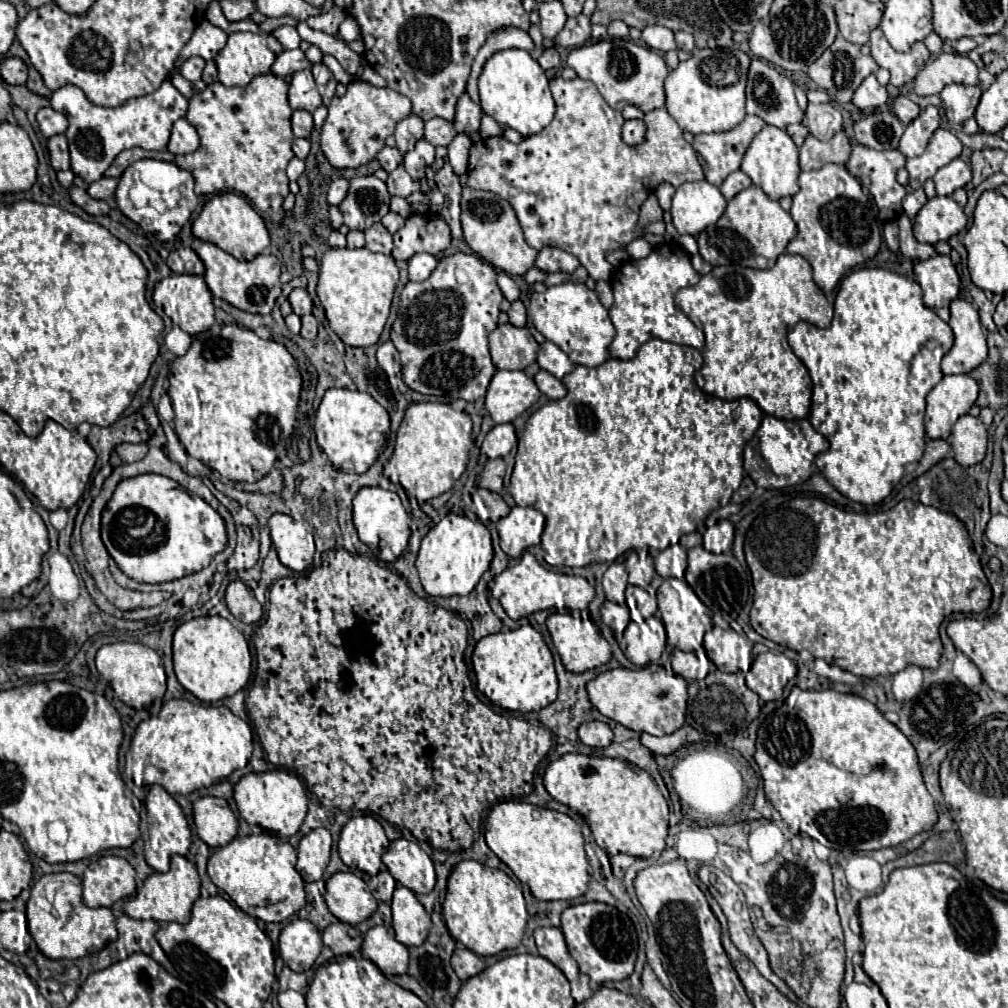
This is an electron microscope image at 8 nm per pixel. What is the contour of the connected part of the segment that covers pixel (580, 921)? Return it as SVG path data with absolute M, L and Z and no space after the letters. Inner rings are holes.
M588 902L588 904L568 906L562 912L560 922L568 950L576 960L580 972L590 976L592 990L596 990L604 982L624 980L632 974L638 952L638 938L626 914L620 914L616 908L602 902Z

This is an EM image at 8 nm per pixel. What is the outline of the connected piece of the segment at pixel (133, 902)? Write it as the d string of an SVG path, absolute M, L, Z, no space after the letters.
M172 856L170 870L166 874L154 872L144 880L144 886L124 902L124 912L136 920L156 920L156 922L180 922L190 920L192 904L200 896L200 878L196 866L184 856Z

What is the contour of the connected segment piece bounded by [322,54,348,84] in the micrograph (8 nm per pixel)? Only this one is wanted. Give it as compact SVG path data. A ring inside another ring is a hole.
M322 54L322 64L326 64L326 66L332 70L334 78L336 78L338 82L348 84L348 74L346 74L346 72L344 72L344 68L334 60L334 56L330 56L330 54Z

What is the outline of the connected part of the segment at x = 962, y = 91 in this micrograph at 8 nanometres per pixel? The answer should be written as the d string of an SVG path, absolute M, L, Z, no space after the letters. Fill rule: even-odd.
M948 84L942 92L942 104L944 104L944 114L948 122L952 124L962 124L964 120L974 116L974 110L978 106L982 88L980 86L962 86L962 84Z

